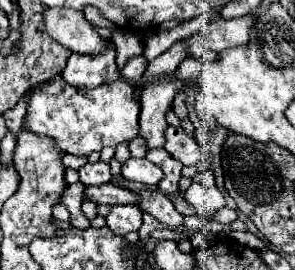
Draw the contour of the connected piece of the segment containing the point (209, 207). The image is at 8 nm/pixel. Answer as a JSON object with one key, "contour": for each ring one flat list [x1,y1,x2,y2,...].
{"contour":[[203,170,193,178,193,184,185,192,185,200,195,208,201,220,213,220,213,214,227,206,211,170]]}

